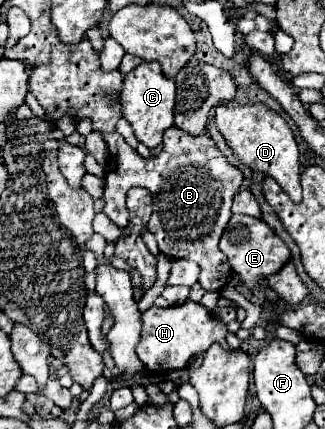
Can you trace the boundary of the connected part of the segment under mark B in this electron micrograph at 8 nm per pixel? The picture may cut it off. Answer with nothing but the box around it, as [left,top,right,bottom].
[104,127,242,291]

